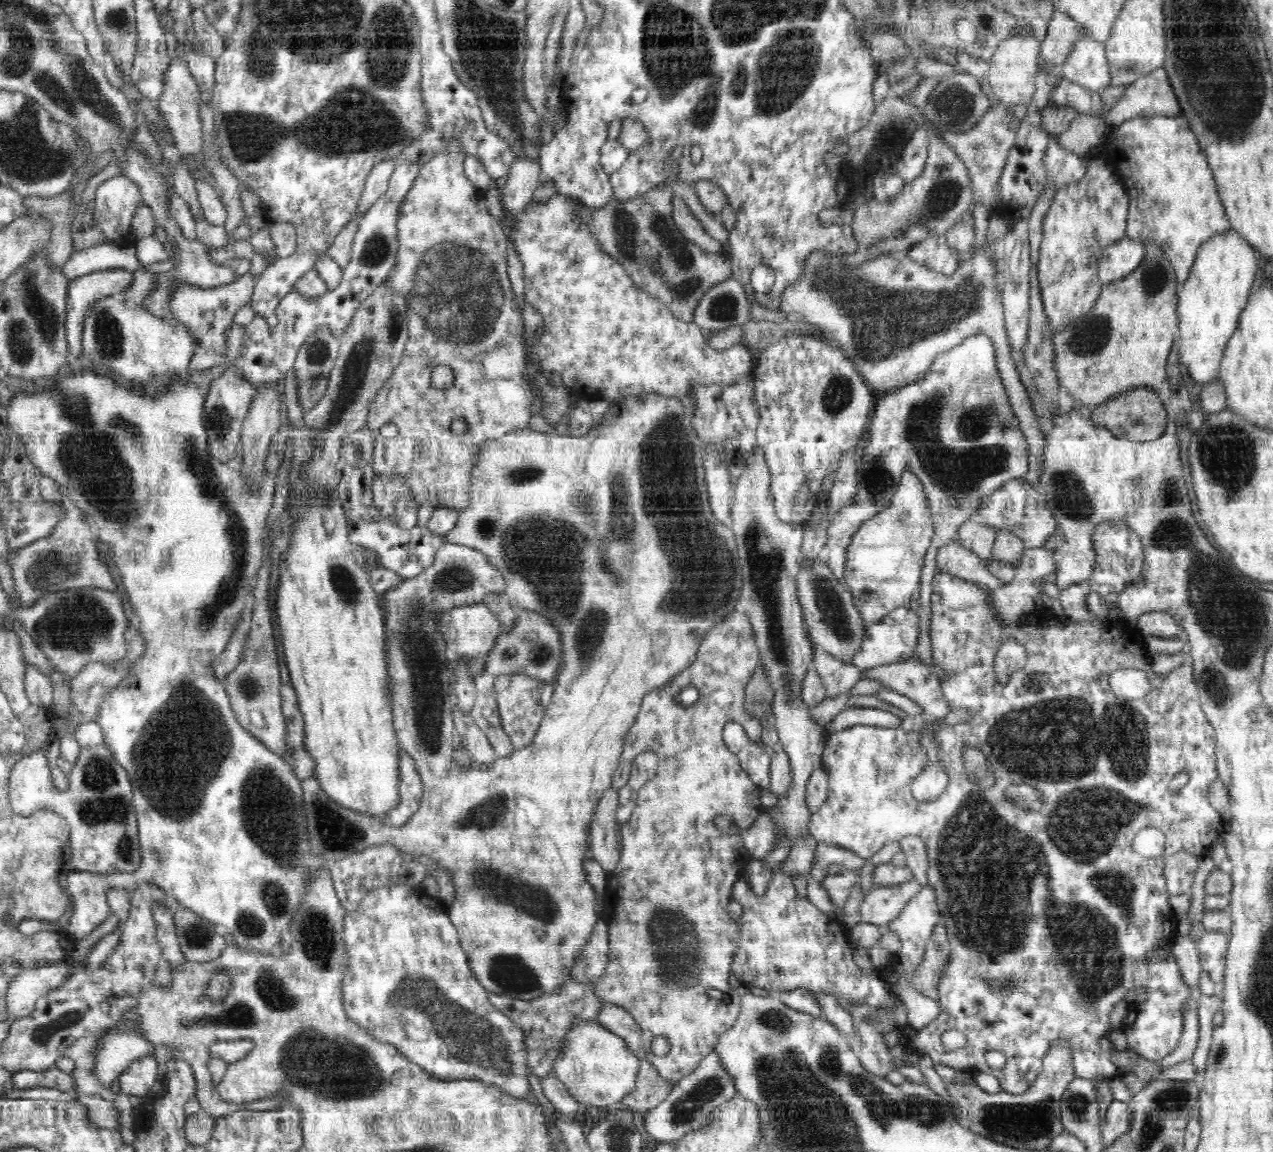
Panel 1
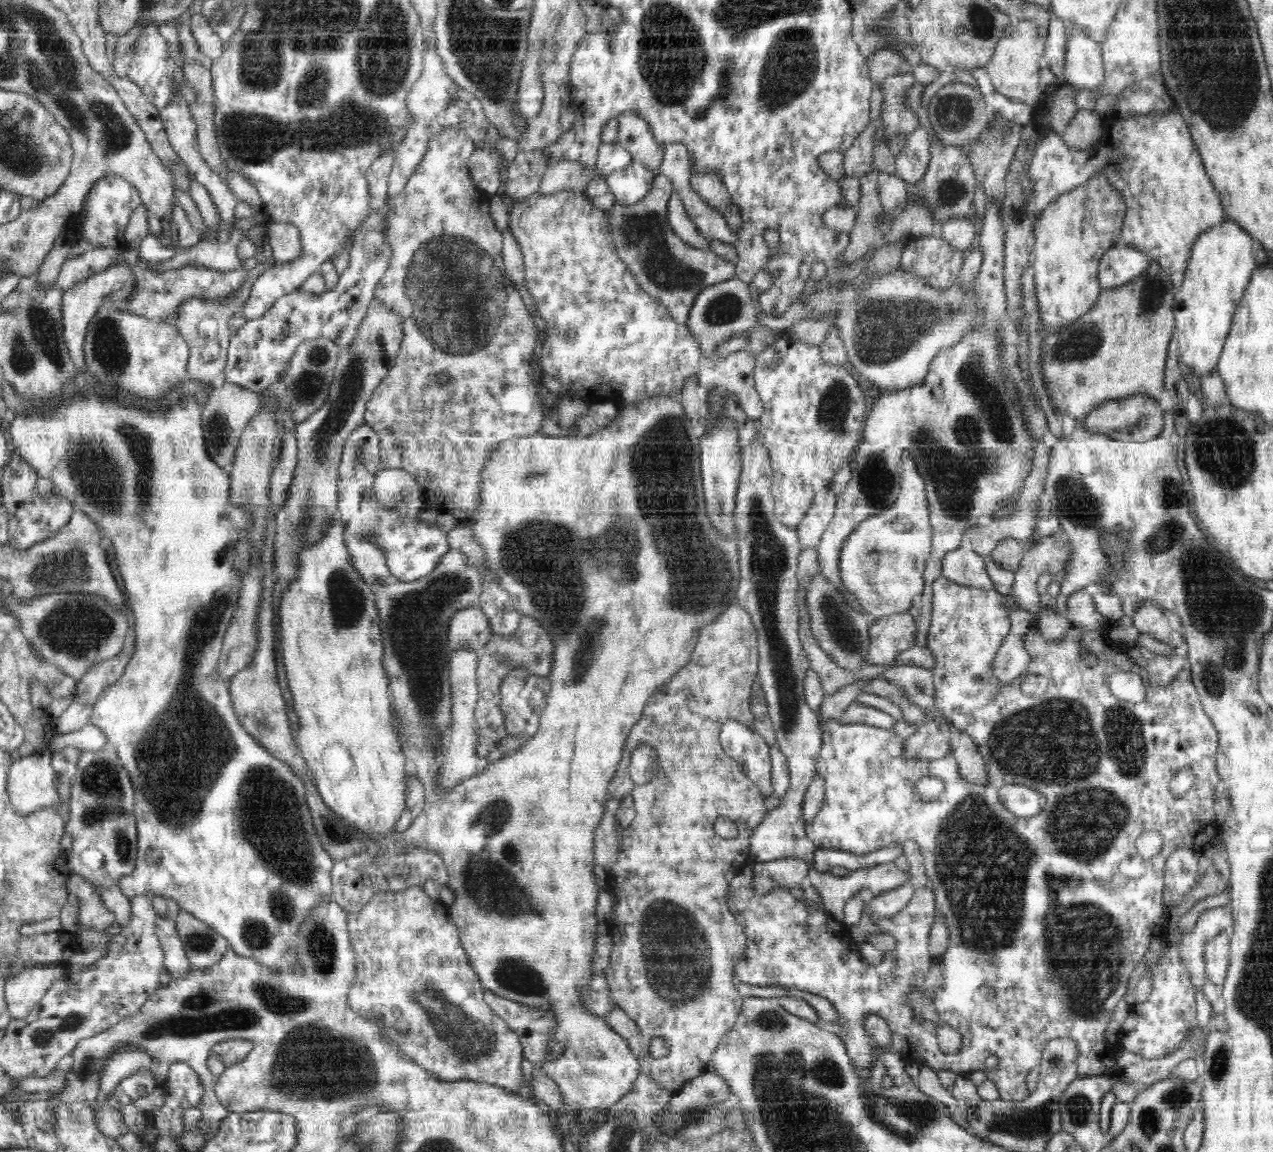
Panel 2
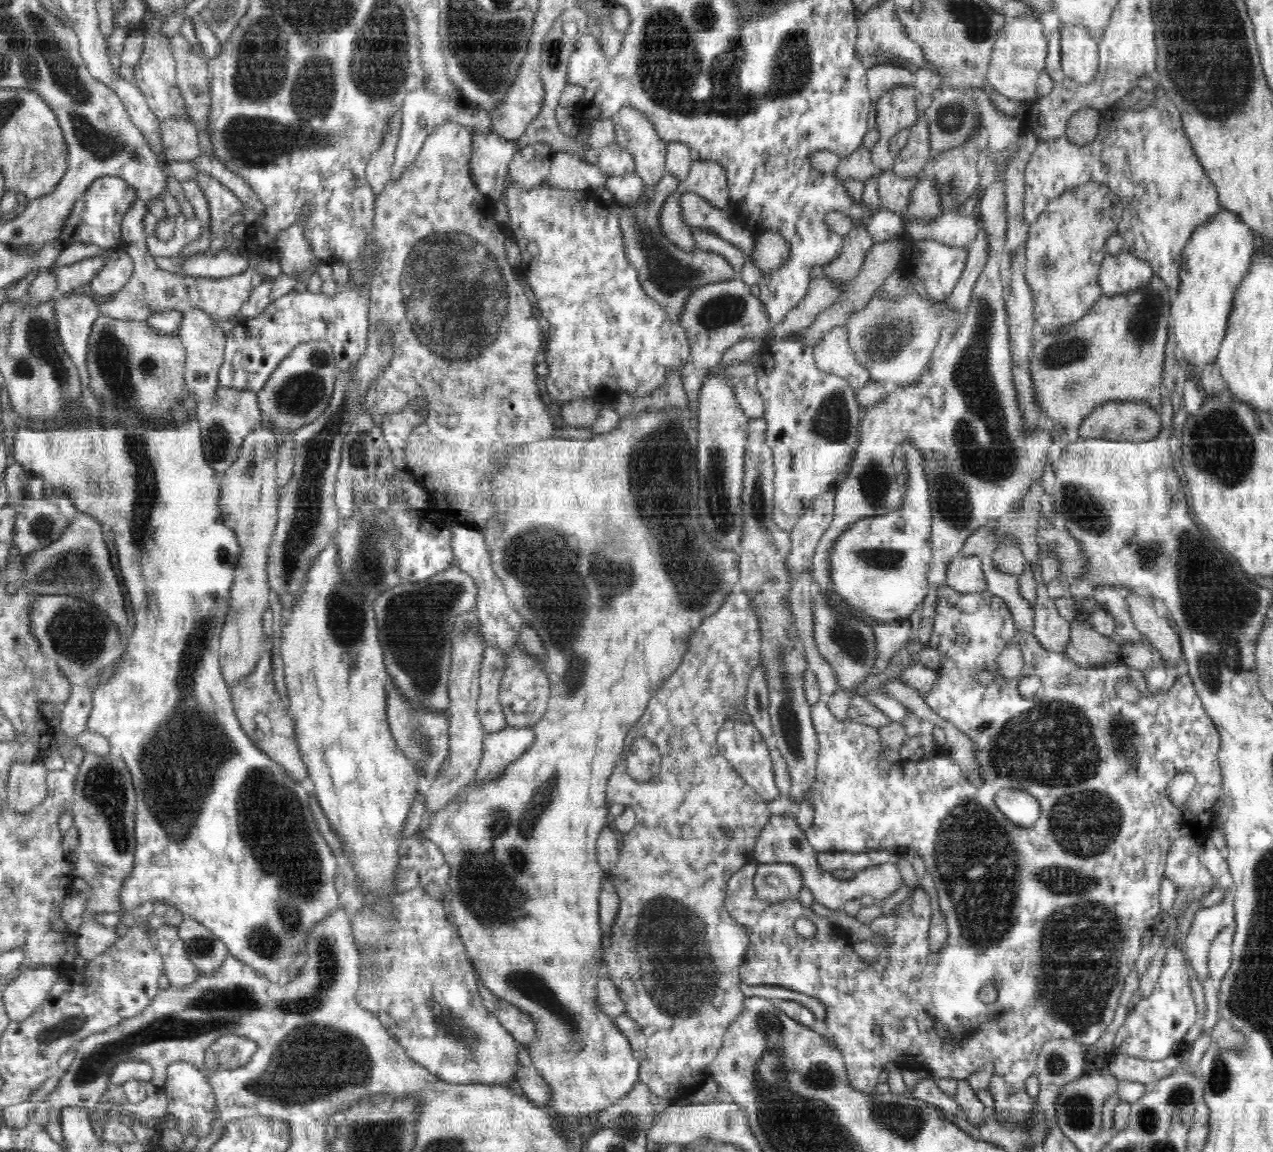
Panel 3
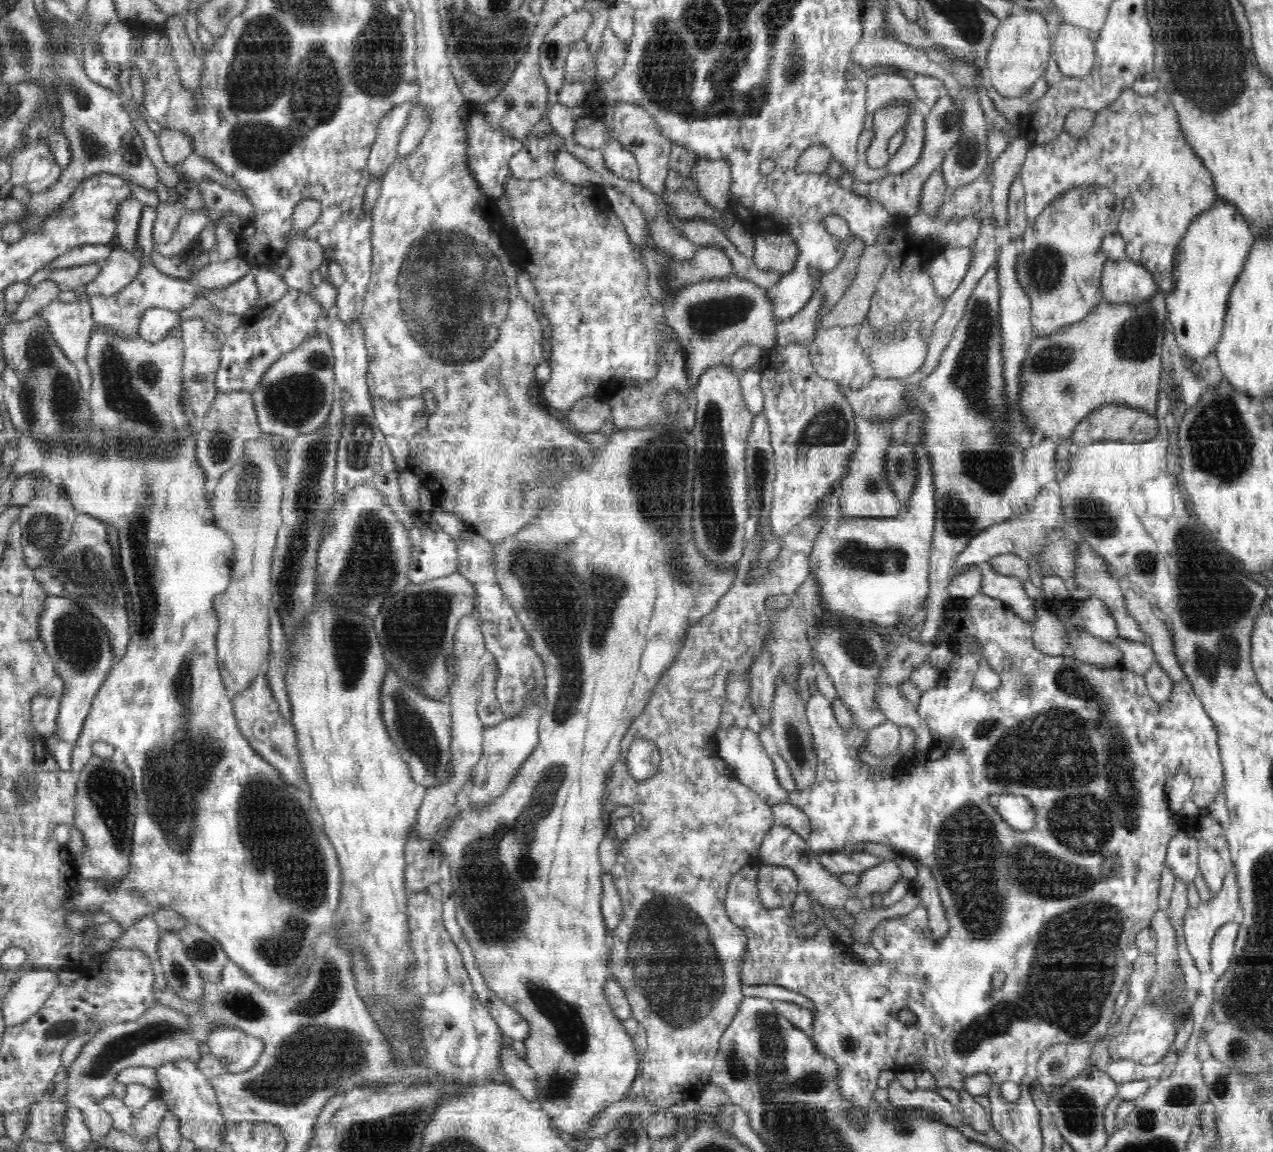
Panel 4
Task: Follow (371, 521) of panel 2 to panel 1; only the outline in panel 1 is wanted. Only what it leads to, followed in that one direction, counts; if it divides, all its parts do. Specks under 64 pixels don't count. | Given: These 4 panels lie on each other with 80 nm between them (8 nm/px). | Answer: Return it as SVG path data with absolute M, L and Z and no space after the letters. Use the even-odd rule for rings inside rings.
M367 428L356 430L354 434L344 438L343 448L337 471L337 496L342 505L343 515L348 521L349 540L354 545L362 545L375 550L382 566L394 572L402 579L412 579L422 575L432 567L435 554L442 544L446 543L443 535L436 535L428 527L415 526L404 529L398 526L395 518L384 517L373 502L372 483L375 478L373 470L375 454L375 437Z

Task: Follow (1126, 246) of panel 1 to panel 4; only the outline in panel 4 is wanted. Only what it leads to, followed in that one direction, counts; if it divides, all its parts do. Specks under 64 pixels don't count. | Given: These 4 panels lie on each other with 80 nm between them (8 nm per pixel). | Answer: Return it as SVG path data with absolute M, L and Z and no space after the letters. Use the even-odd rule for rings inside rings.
M1108 260L1101 276L1103 300L1107 304L1142 304L1148 302L1159 286L1152 274L1133 260Z

